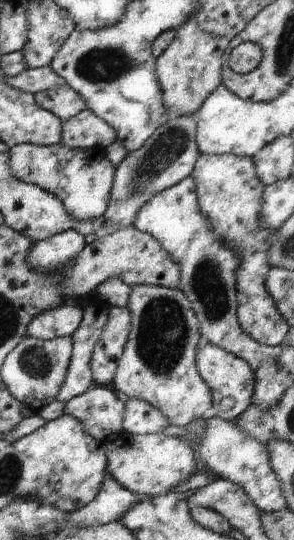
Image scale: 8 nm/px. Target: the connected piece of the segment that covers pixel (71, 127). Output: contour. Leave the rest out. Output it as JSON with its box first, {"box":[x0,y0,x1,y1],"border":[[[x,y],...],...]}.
{"box":[60,108,116,149],"border":[[[88,108],[60,122],[61,143],[69,148],[104,149],[116,140],[115,131]]]}

